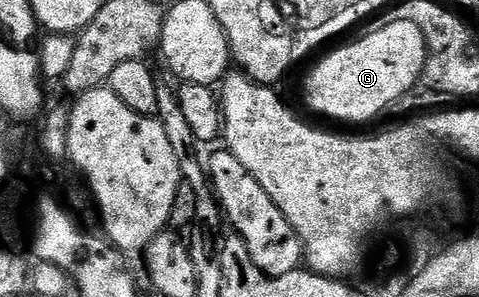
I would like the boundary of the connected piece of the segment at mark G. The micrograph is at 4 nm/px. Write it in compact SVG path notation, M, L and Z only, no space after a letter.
M391 20L383 28L330 52L310 72L306 96L318 112L334 120L362 124L385 113L396 98L412 90L426 65L426 43L420 26L407 20Z

